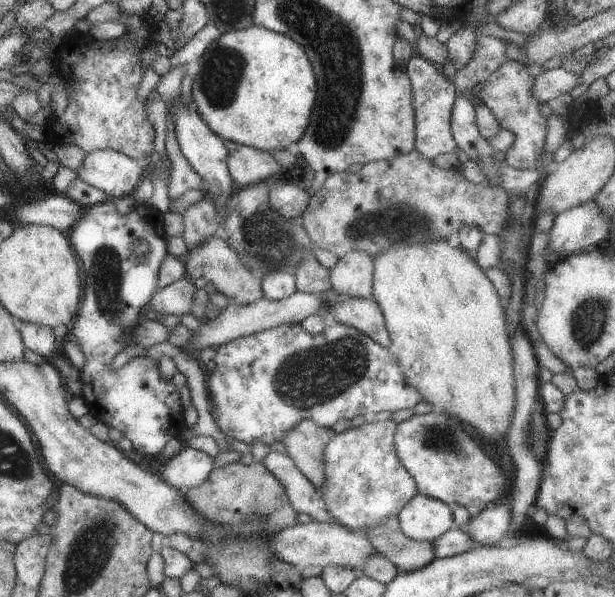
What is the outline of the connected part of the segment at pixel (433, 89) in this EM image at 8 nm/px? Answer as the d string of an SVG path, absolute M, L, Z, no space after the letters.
M423 56L411 57L404 67L411 80L413 109L415 110L414 148L428 160L437 155L451 153L457 144L453 139L450 126L450 113L457 95L454 78L445 77L441 65L426 60Z

